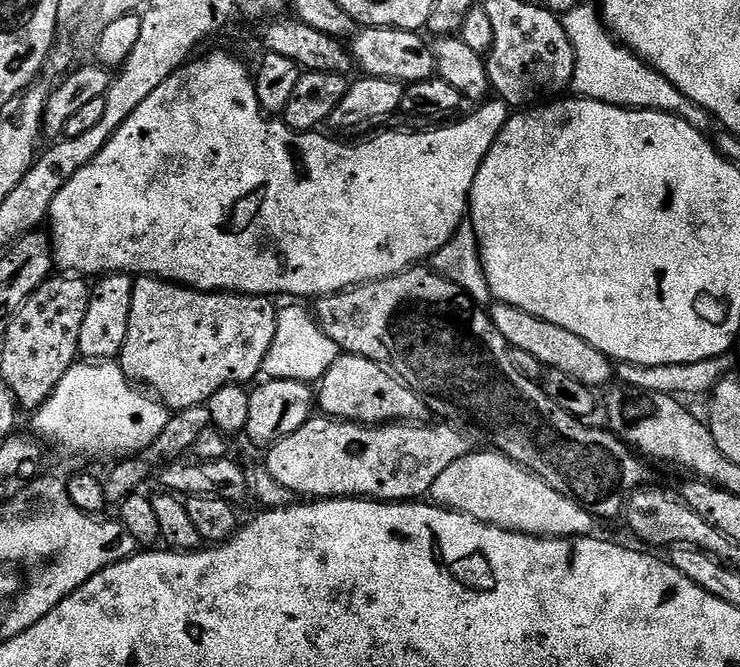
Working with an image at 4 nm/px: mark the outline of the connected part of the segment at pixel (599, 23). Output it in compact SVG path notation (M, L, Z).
M581 2L574 10L563 13L564 29L574 46L574 78L571 91L577 97L597 100L619 108L635 108L637 112L665 112L682 118L694 126L694 130L708 134L714 128L712 115L698 102L690 102L678 86L674 86L656 68L624 47L604 23L595 3Z

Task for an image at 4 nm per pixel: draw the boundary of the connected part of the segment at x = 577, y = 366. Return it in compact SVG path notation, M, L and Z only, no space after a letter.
M493 303L490 315L498 334L506 338L509 348L530 354L544 368L562 370L562 374L578 378L578 382L593 390L607 389L613 383L613 361L602 354L602 350L594 350L590 342L578 338L578 334L570 334L570 330L562 330L562 326L554 326L554 322L542 322L542 318L534 318L534 314L526 314L526 310L518 310L509 304Z

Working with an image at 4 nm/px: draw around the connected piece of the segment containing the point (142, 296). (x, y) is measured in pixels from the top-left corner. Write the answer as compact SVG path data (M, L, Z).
M155 276L139 277L133 283L132 289L134 290L134 302L130 302L130 330L126 330L126 342L120 351L118 363L133 384L143 386L145 389L153 388L153 390L148 390L154 393L155 399L159 400L165 408L177 413L190 406L207 405L210 397L218 390L222 390L222 386L227 384L248 386L257 379L257 377L255 378L256 375L258 377L261 375L266 350L270 350L270 342L274 342L274 326L276 325L276 313L278 311L277 305L272 305L275 303L269 297L241 296L234 292L198 292L194 288L185 288L182 284L171 284L168 280L158 280Z

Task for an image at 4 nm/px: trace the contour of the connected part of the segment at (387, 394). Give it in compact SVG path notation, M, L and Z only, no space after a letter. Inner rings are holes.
M341 354L318 382L318 408L333 420L349 420L352 424L391 424L424 422L430 413L426 402L414 394L397 376L370 358Z

